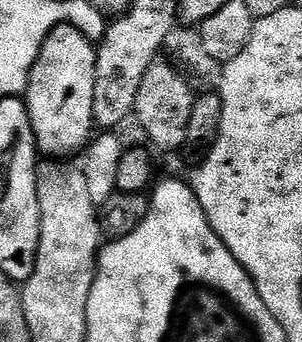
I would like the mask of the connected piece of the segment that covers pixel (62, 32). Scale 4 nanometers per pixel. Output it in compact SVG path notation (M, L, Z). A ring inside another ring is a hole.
M72 23L59 25L50 33L47 41L43 41L43 49L31 69L29 87L23 96L37 150L42 156L72 160L80 156L94 138L96 68L97 47L94 40L79 33Z

